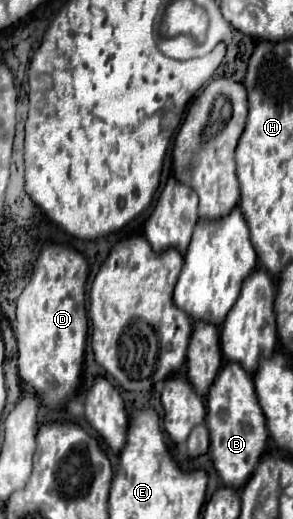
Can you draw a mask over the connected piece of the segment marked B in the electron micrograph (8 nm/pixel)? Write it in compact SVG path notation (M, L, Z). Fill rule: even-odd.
M227 362L221 368L217 382L213 382L207 394L205 420L211 432L211 458L221 482L225 486L241 488L249 480L267 446L265 416L261 414L261 406L257 406L257 394L253 394L253 376L247 370L233 366L233 362Z

